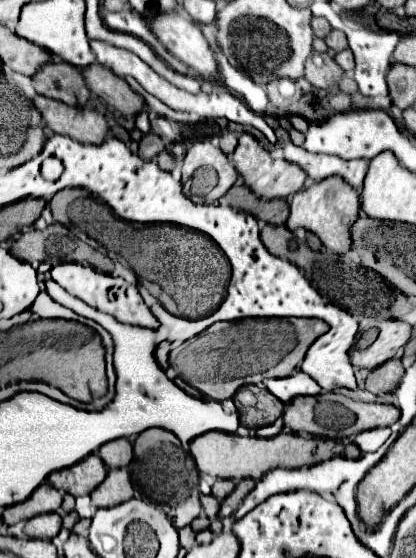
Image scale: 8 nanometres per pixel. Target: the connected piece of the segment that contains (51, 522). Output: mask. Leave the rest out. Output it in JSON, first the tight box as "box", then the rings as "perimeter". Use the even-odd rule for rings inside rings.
{"box":[24,514,62,540],"perimeter":[[[40,514],[26,522],[24,532],[28,538],[52,540],[60,532],[60,526],[62,526],[62,518],[58,514]]]}

